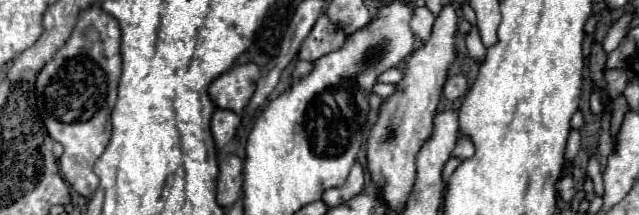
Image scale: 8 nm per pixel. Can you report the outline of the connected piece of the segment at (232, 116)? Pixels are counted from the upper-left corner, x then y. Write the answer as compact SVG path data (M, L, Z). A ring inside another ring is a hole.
M216 109L212 115L212 137L216 141L216 147L222 149L226 143L230 143L238 127L240 127L240 115L232 111Z

